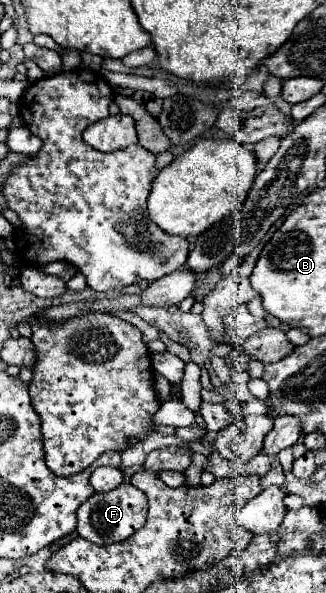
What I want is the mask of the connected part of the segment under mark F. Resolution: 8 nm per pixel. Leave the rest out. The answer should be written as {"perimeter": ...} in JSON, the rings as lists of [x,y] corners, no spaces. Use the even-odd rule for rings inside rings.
{"perimeter":[[[120,484],[118,488],[104,492],[104,494],[92,494],[80,508],[78,508],[78,526],[76,532],[100,546],[122,542],[124,538],[132,536],[136,530],[140,530],[146,522],[146,510],[148,500],[142,490],[138,490],[132,484]]]}

